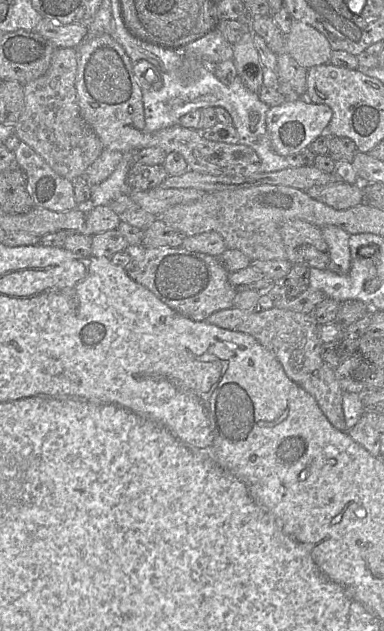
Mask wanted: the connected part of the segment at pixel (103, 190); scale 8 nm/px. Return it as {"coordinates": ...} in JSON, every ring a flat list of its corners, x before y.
{"coordinates":[[133,152,123,153,124,157,116,170,102,183,92,186,91,197,78,203,76,210,88,213,98,206,109,204,122,195,129,195,132,191,127,184,127,174,132,167]]}

